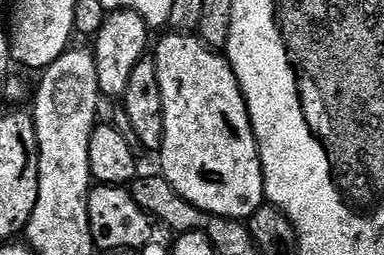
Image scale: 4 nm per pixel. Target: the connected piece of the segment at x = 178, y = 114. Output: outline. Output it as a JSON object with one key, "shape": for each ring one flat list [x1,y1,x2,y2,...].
{"shape":[[168,34,155,43,159,89,163,93,165,110,165,136,159,152,163,177,184,199,191,201,191,205,207,213,221,215,224,219,252,220,266,202,265,174,261,168,261,148,257,146,245,95,233,67,220,50,208,47,196,34]]}

